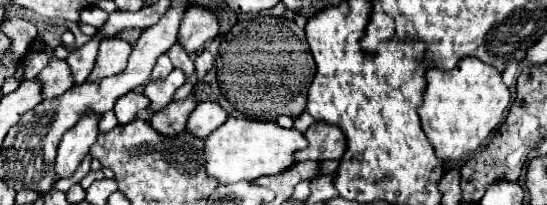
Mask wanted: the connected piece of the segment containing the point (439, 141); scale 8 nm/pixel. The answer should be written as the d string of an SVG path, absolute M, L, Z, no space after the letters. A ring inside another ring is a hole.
M462 58L454 70L426 70L426 90L422 104L418 106L418 116L422 120L422 130L436 148L438 158L460 160L494 134L504 118L508 102L510 90L504 86L502 74L496 68L474 58Z

